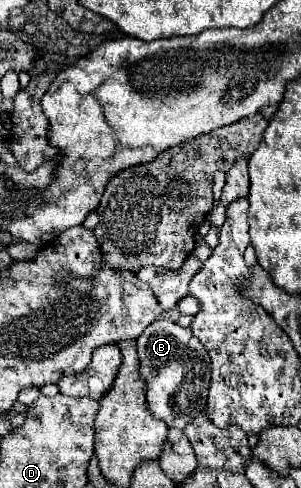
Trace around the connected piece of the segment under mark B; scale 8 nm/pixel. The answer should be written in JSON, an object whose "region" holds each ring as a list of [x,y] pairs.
{"region":[[[166,319],[154,321],[138,337],[138,357],[140,379],[146,385],[146,403],[156,419],[164,421],[168,427],[184,429],[188,421],[194,421],[194,417],[206,409],[212,363],[208,351],[190,329]]]}

